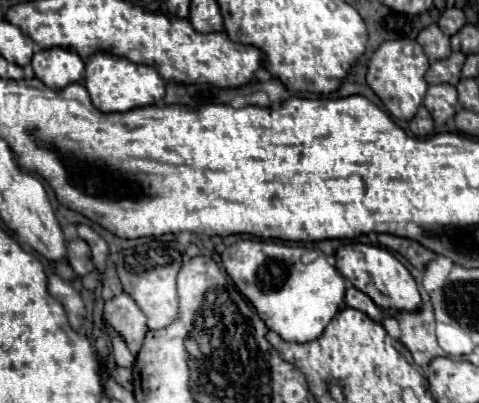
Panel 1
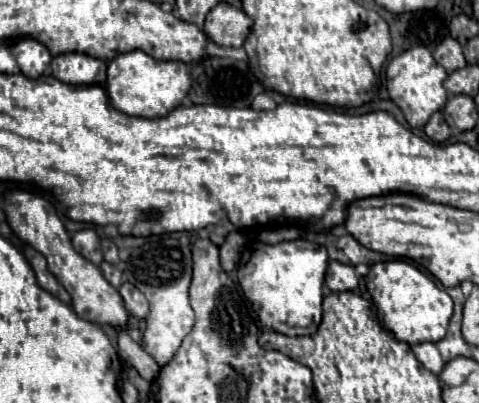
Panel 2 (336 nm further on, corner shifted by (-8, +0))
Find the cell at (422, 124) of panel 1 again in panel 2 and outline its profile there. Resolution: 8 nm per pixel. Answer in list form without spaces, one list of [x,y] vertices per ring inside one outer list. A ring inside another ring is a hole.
[[[442,112],[432,114],[432,118],[430,118],[428,124],[424,126],[424,132],[426,132],[426,136],[428,136],[430,140],[434,140],[434,142],[444,142],[444,140],[448,140],[450,128],[448,128],[448,124],[444,122]]]

